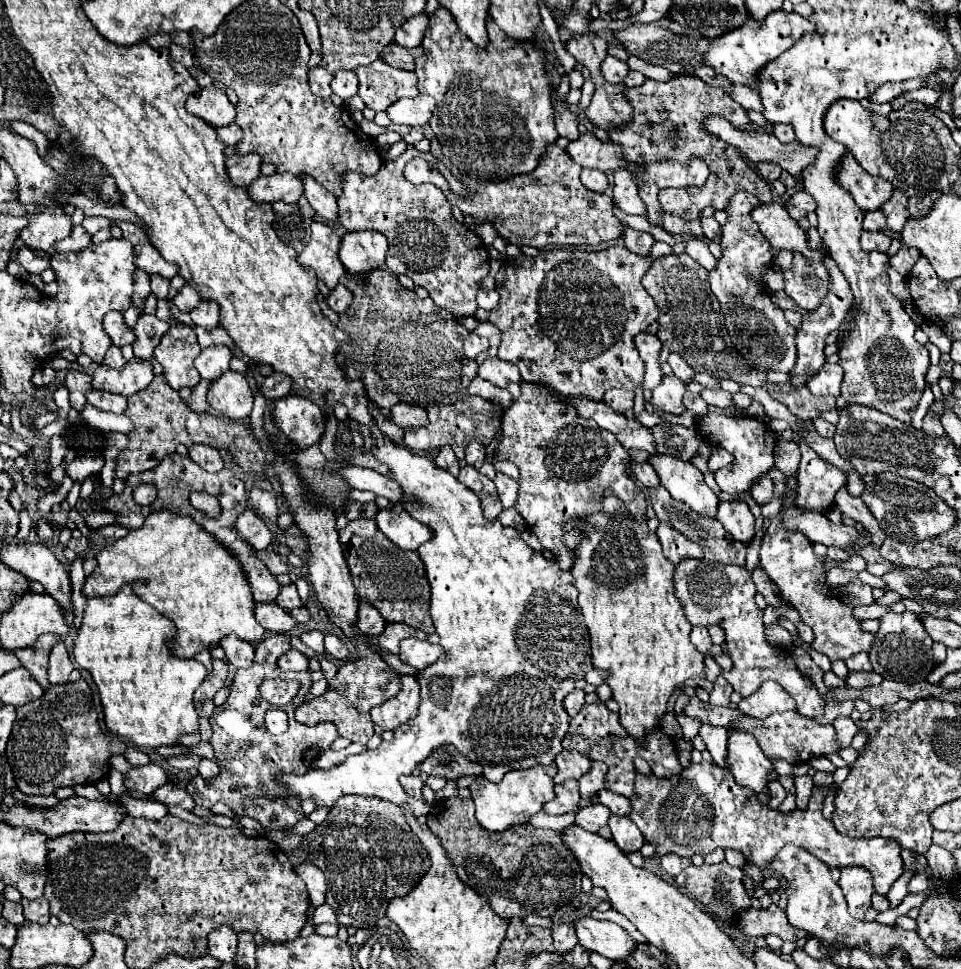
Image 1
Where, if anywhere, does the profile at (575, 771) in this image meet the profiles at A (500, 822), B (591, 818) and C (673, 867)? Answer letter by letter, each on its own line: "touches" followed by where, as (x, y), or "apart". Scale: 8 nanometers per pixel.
A: touches (555, 773)
B: apart
C: apart

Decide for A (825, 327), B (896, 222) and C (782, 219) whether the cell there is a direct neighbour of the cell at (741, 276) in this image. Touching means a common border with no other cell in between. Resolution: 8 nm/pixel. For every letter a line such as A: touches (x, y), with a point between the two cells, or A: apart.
A: touches (796, 351)
B: apart
C: touches (759, 227)

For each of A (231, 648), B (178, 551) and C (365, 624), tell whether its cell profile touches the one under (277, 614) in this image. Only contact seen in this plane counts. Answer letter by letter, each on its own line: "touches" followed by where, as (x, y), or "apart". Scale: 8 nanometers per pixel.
A: apart
B: touches (255, 617)
C: apart

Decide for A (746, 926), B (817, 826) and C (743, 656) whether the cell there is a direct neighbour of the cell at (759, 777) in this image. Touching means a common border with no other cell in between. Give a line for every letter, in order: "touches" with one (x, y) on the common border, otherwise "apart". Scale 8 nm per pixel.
A: apart
B: touches (739, 784)
C: apart

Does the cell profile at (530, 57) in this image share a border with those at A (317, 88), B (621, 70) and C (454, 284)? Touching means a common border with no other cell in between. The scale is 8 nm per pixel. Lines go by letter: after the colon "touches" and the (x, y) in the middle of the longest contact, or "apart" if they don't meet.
A: apart
B: apart
C: apart

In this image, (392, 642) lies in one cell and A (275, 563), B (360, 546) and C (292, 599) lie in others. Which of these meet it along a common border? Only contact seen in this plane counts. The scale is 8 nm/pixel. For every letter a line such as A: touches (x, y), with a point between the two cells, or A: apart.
A: apart
B: touches (409, 624)
C: apart

